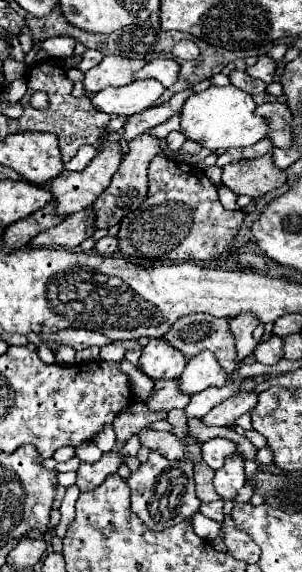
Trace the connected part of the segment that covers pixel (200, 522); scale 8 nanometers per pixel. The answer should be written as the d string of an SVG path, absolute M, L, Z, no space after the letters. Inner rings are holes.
M195 512L195 516L193 516L193 528L195 528L195 534L197 534L201 540L213 542L213 540L219 536L221 522L209 520L209 518L203 516L201 512Z

